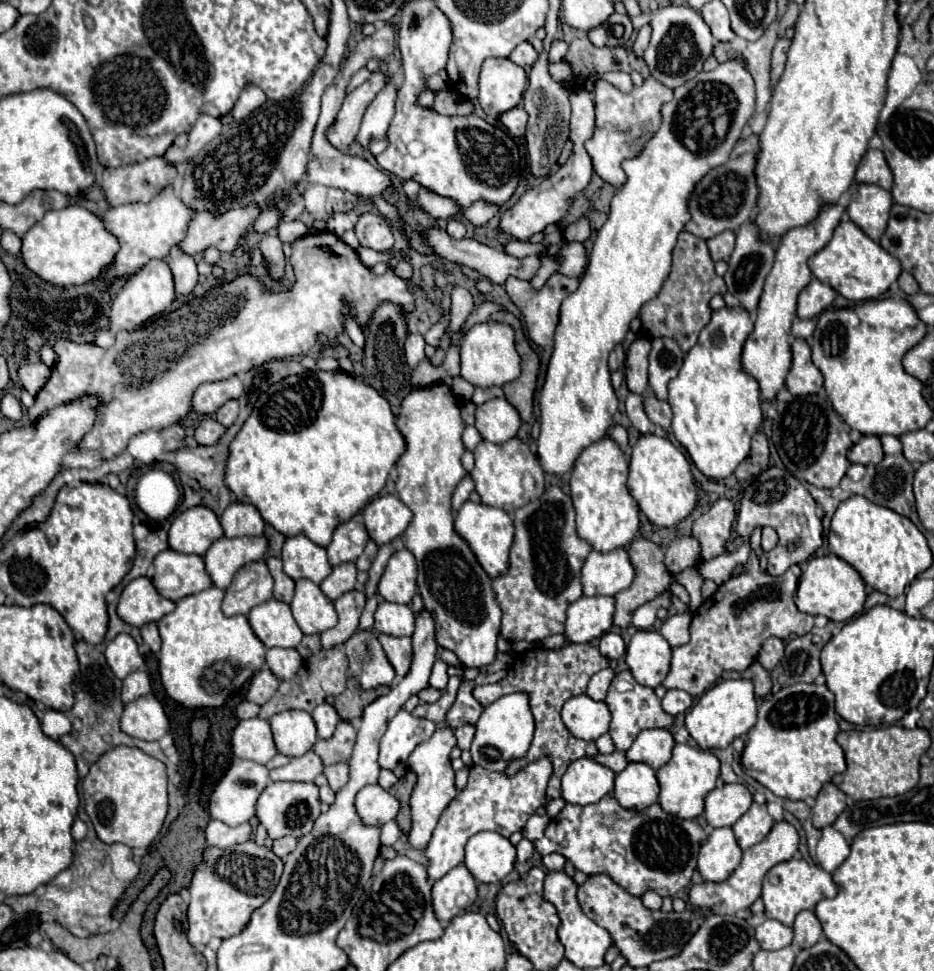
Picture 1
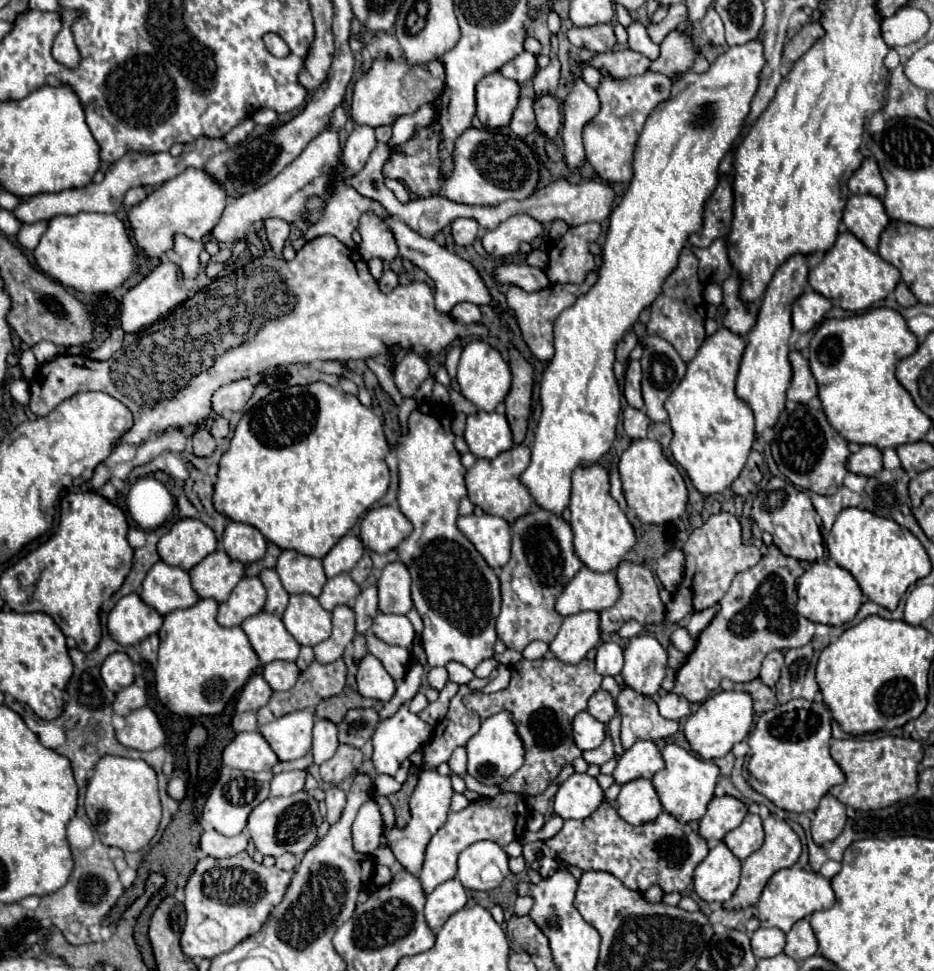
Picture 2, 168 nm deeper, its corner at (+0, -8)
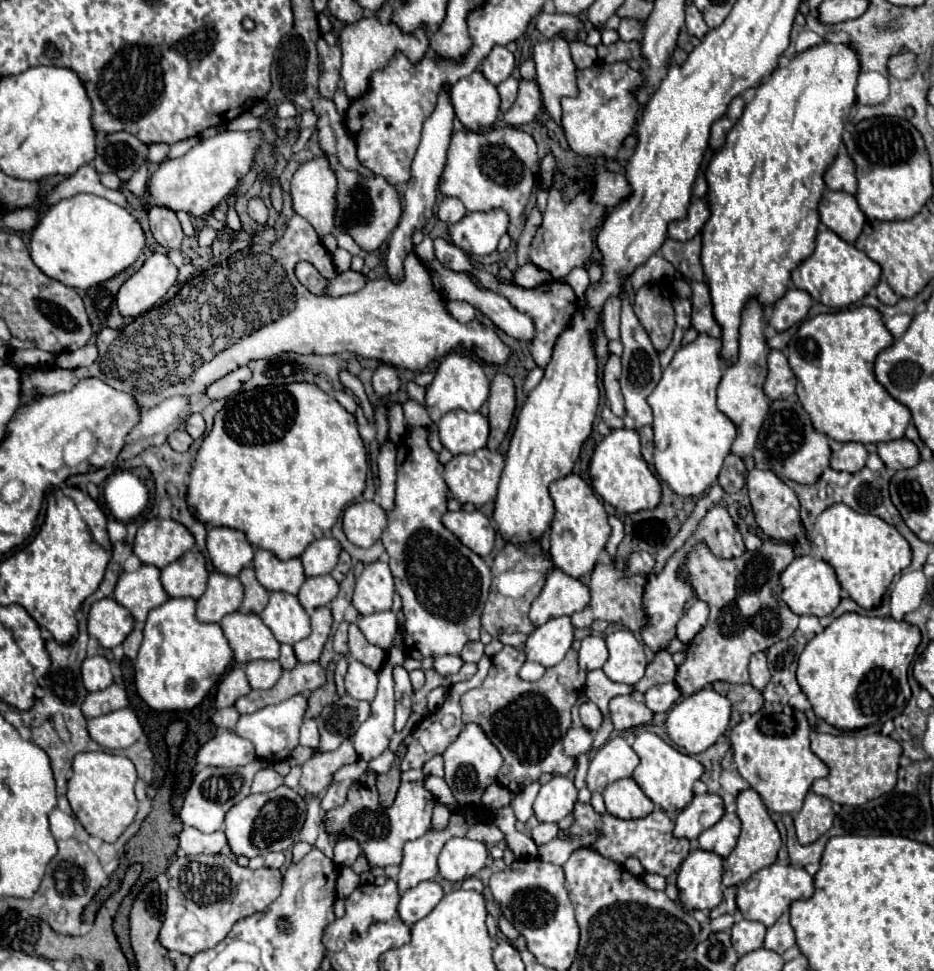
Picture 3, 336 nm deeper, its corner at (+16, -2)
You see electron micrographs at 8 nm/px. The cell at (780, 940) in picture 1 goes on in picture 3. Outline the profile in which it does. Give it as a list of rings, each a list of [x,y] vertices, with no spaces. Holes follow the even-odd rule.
[[[742,919],[742,921],[734,923],[734,927],[730,929],[730,935],[732,935],[734,951],[738,955],[746,955],[746,953],[762,947],[764,935],[766,935],[766,927],[762,923],[756,923],[756,921]]]

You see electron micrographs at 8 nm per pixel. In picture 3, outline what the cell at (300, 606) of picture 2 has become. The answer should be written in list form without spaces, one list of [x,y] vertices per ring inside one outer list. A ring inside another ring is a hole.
[[[274,591],[266,609],[260,613],[264,625],[274,633],[278,643],[294,645],[310,635],[310,617],[294,595]]]

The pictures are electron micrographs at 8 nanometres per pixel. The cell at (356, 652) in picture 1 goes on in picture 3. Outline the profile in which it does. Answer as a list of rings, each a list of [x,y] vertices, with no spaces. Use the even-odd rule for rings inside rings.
[[[356,659],[348,661],[348,673],[344,677],[344,685],[350,697],[372,701],[376,695],[376,683],[378,677],[372,669],[364,667],[362,663],[356,663]]]

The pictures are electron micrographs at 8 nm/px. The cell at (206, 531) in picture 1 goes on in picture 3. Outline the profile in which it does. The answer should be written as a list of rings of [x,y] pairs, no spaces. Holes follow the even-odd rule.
[[[153,518],[146,521],[134,539],[134,555],[140,563],[154,565],[158,569],[180,559],[192,547],[194,537],[174,519]]]

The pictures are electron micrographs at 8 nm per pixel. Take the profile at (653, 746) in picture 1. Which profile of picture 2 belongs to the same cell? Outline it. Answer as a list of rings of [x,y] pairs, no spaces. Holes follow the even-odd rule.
[[[636,741],[624,755],[618,759],[618,767],[612,777],[616,783],[624,785],[632,779],[644,777],[652,779],[660,769],[664,769],[664,759],[654,741]]]

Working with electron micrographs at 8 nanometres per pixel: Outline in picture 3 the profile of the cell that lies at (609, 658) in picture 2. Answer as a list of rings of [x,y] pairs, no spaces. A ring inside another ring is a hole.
[[[588,635],[586,639],[582,639],[582,647],[578,653],[580,653],[580,669],[582,671],[600,669],[608,659],[608,649],[600,635]]]

